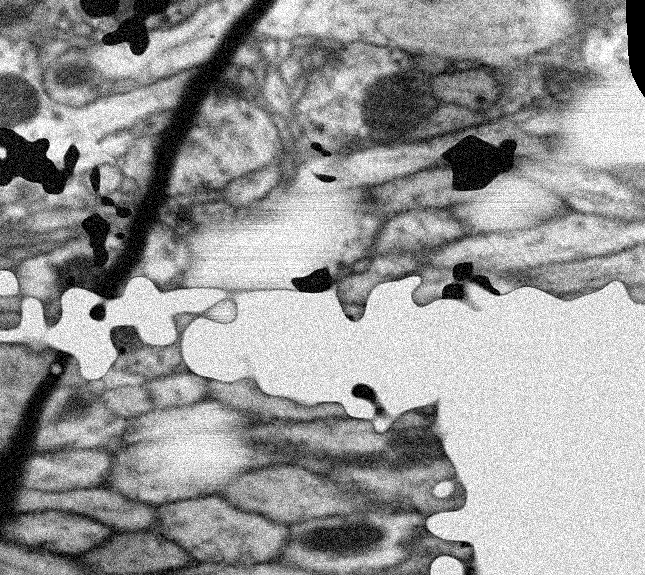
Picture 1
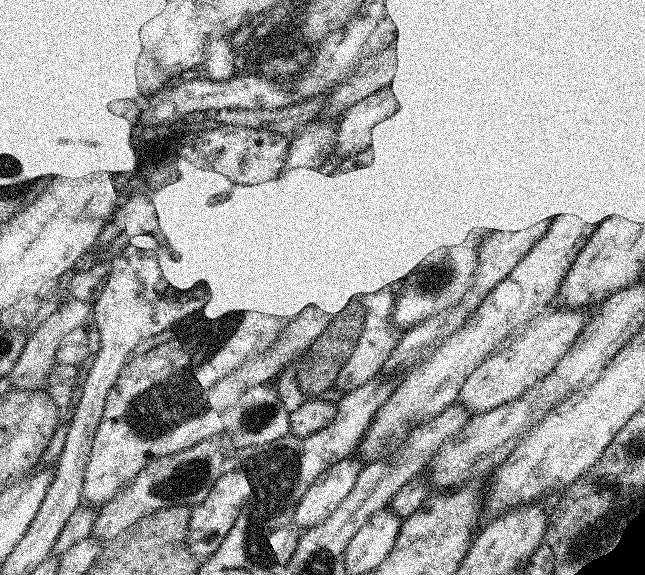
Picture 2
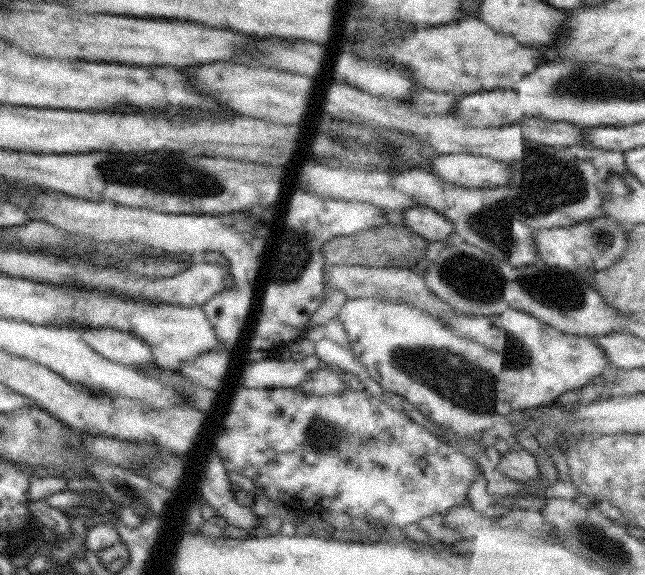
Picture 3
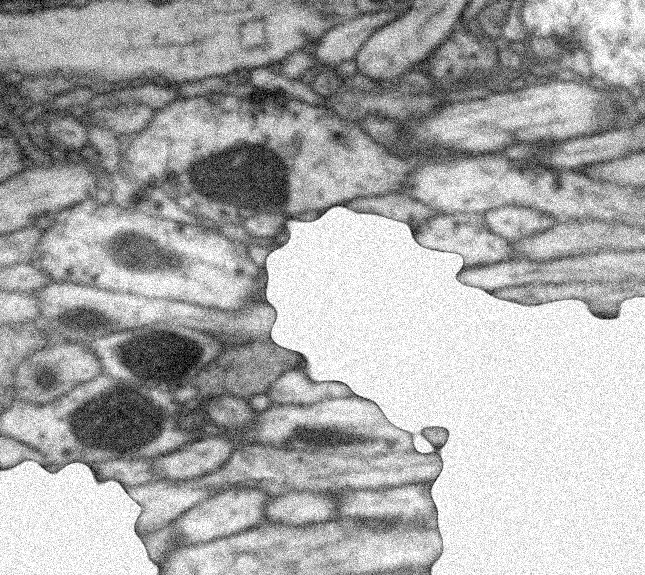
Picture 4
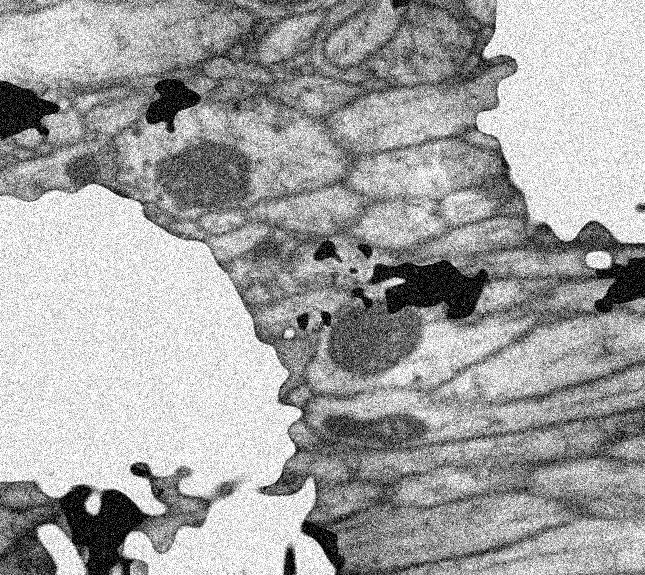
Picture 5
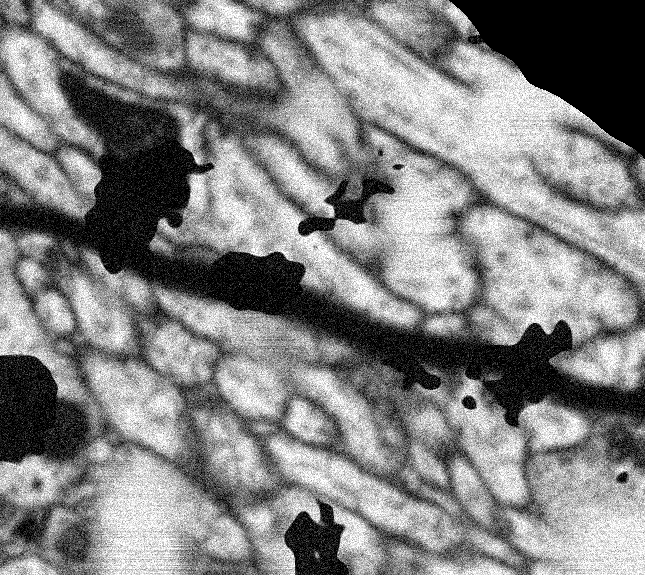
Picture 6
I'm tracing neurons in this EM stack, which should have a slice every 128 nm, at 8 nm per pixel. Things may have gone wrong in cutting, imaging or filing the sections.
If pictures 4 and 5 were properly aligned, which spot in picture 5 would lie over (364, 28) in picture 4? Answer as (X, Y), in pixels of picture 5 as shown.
(328, 19)

